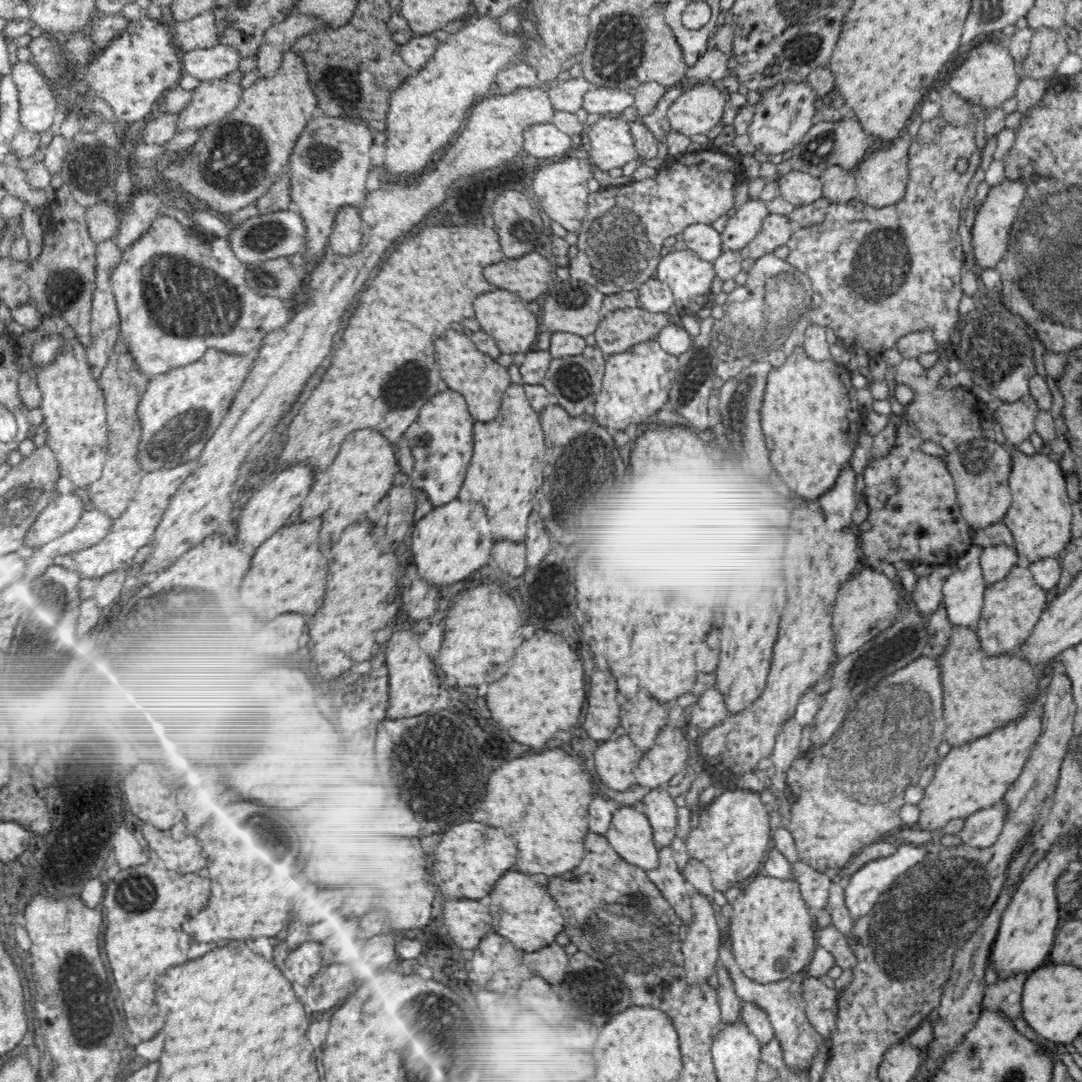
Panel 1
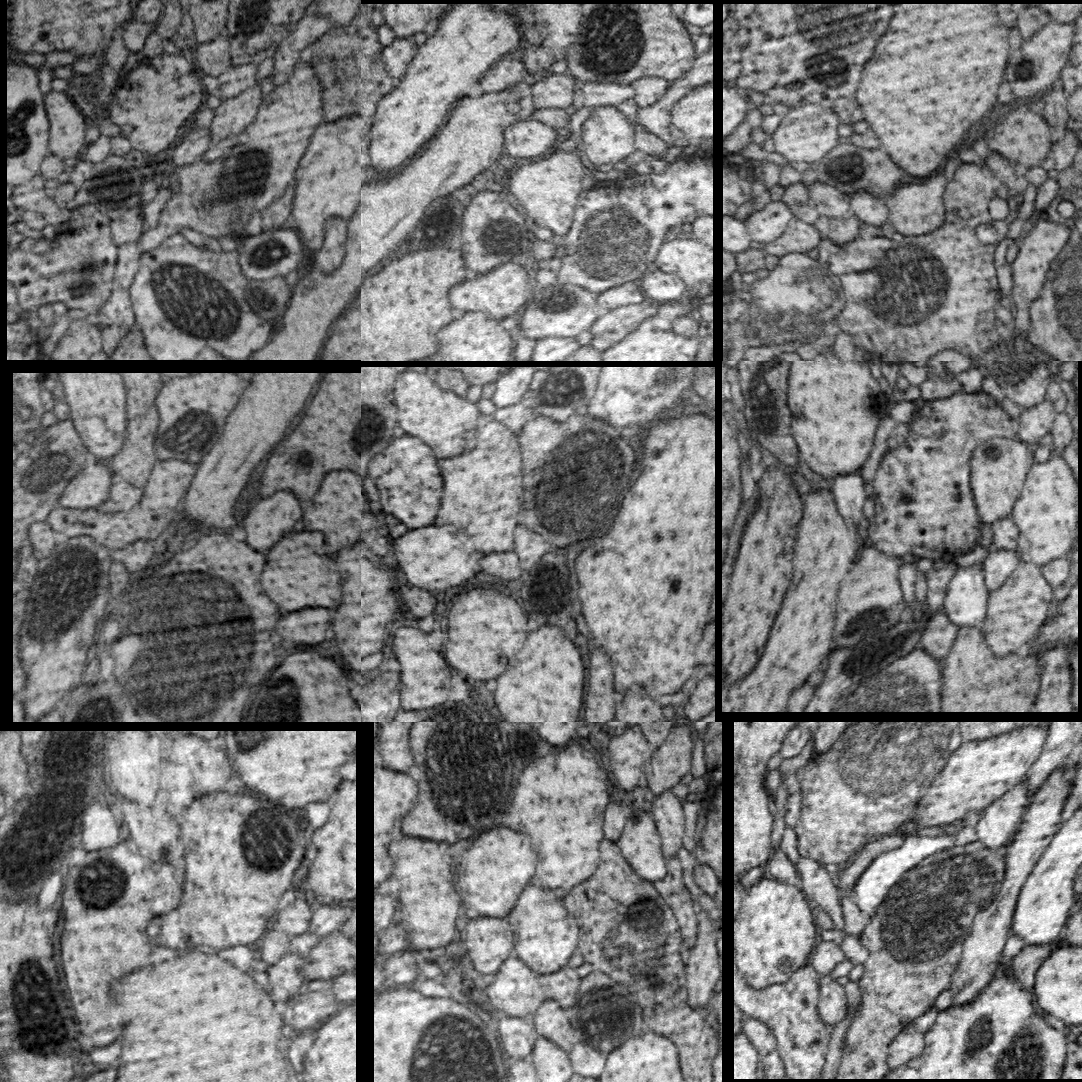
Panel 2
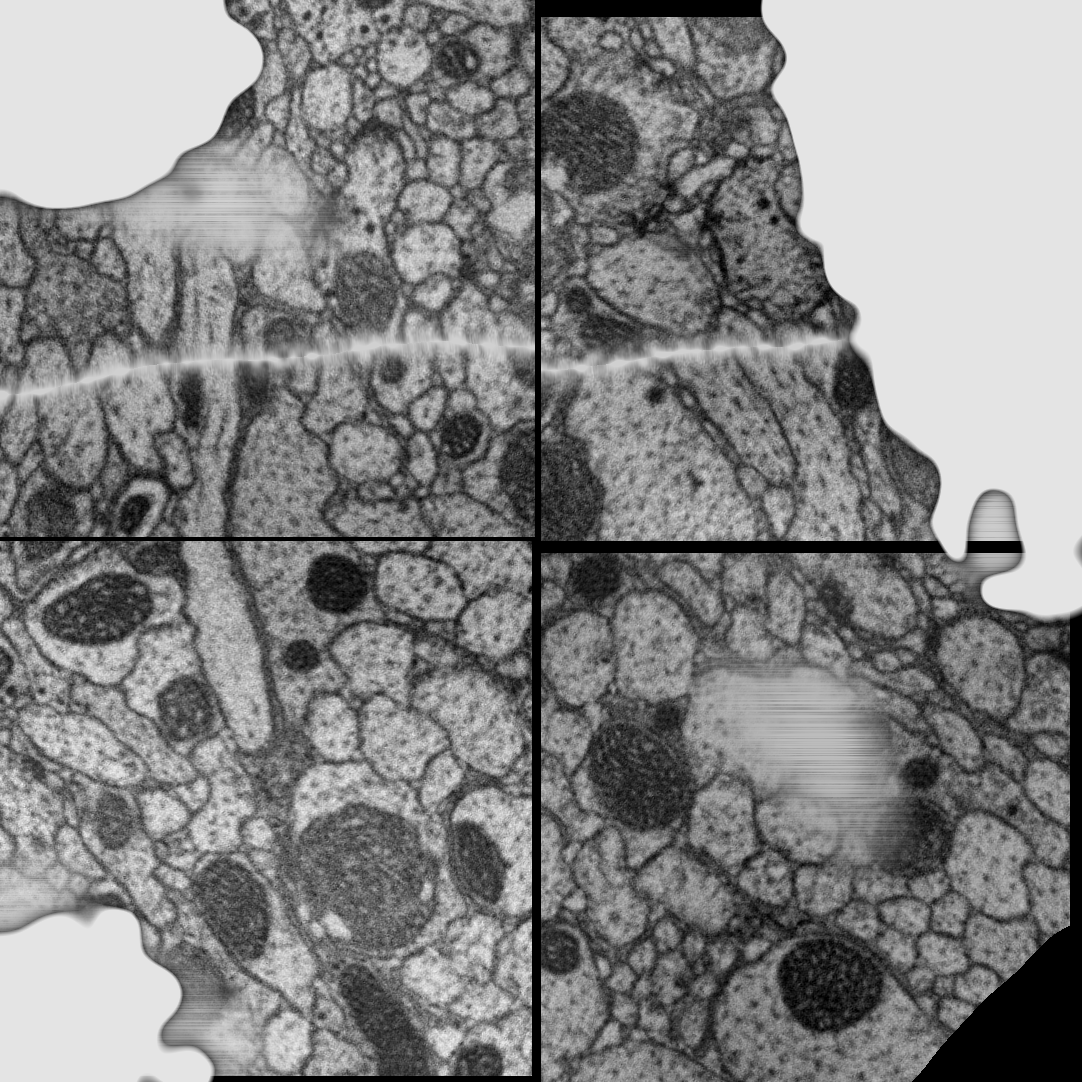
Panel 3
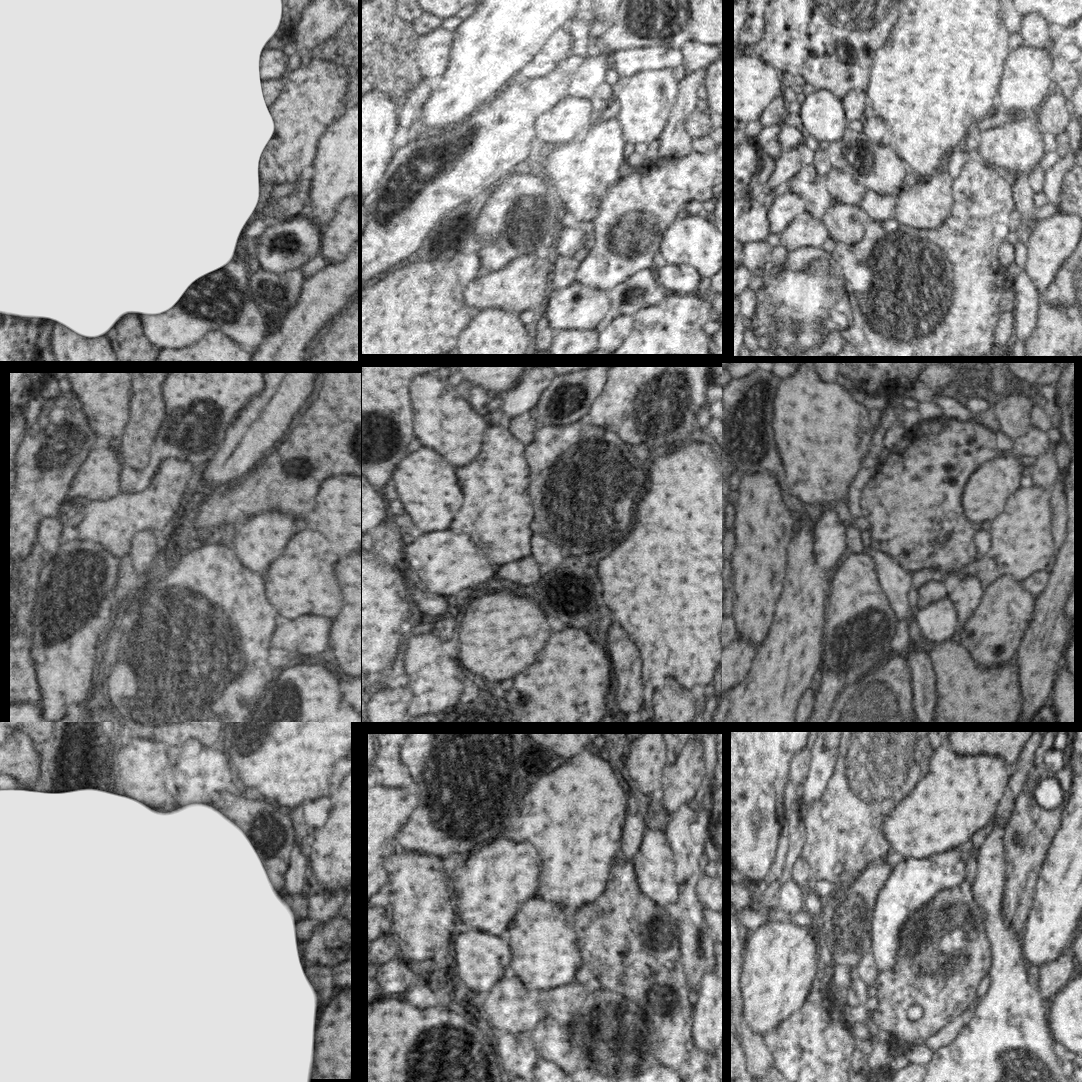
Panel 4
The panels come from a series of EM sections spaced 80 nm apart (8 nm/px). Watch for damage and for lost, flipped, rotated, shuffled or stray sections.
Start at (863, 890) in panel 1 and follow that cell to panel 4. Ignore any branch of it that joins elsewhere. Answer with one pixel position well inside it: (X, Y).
(916, 882)

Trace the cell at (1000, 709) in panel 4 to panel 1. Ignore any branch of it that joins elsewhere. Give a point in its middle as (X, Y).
(982, 693)

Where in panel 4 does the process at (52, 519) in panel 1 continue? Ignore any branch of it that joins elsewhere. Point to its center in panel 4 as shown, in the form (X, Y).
(99, 479)

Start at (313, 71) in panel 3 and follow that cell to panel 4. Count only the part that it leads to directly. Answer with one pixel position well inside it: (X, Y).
(744, 88)

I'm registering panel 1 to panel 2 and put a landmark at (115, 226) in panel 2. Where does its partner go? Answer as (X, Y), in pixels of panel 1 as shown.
(95, 210)

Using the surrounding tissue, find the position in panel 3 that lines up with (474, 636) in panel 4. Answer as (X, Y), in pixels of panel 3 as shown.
(561, 677)

